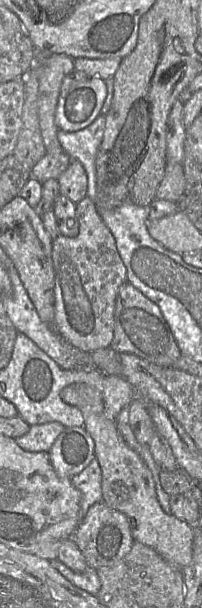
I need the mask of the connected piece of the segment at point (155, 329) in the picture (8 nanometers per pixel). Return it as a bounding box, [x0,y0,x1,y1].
[110,282,182,367]

